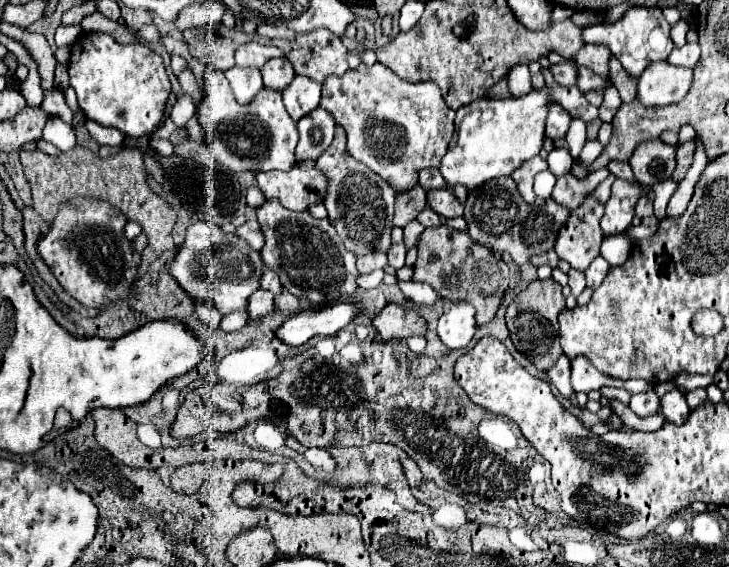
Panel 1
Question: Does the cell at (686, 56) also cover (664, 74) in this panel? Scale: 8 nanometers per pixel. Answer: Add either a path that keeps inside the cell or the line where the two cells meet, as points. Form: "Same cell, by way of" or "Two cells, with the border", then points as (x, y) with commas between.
Two cells, with the border (666, 61), (670, 63), (670, 65), (675, 65), (678, 67), (694, 67)

